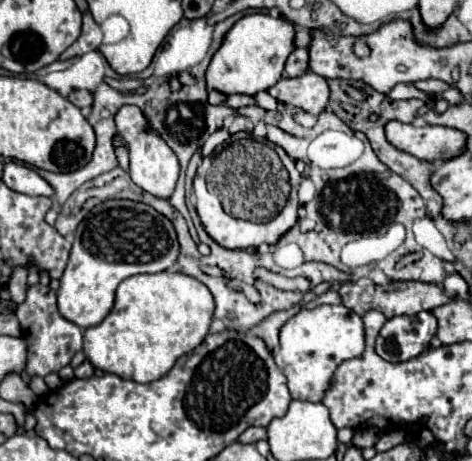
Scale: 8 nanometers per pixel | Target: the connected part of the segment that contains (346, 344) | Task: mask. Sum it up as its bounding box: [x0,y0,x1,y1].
[274,305,364,401]

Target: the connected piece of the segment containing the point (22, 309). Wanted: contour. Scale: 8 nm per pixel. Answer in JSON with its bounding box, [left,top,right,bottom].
[16,283,82,377]

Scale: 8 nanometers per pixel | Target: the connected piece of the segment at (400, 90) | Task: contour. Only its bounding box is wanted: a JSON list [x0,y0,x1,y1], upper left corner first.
[388,83,432,102]

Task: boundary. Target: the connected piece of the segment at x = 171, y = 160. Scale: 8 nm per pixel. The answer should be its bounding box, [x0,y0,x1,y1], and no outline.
[116,105,178,199]

